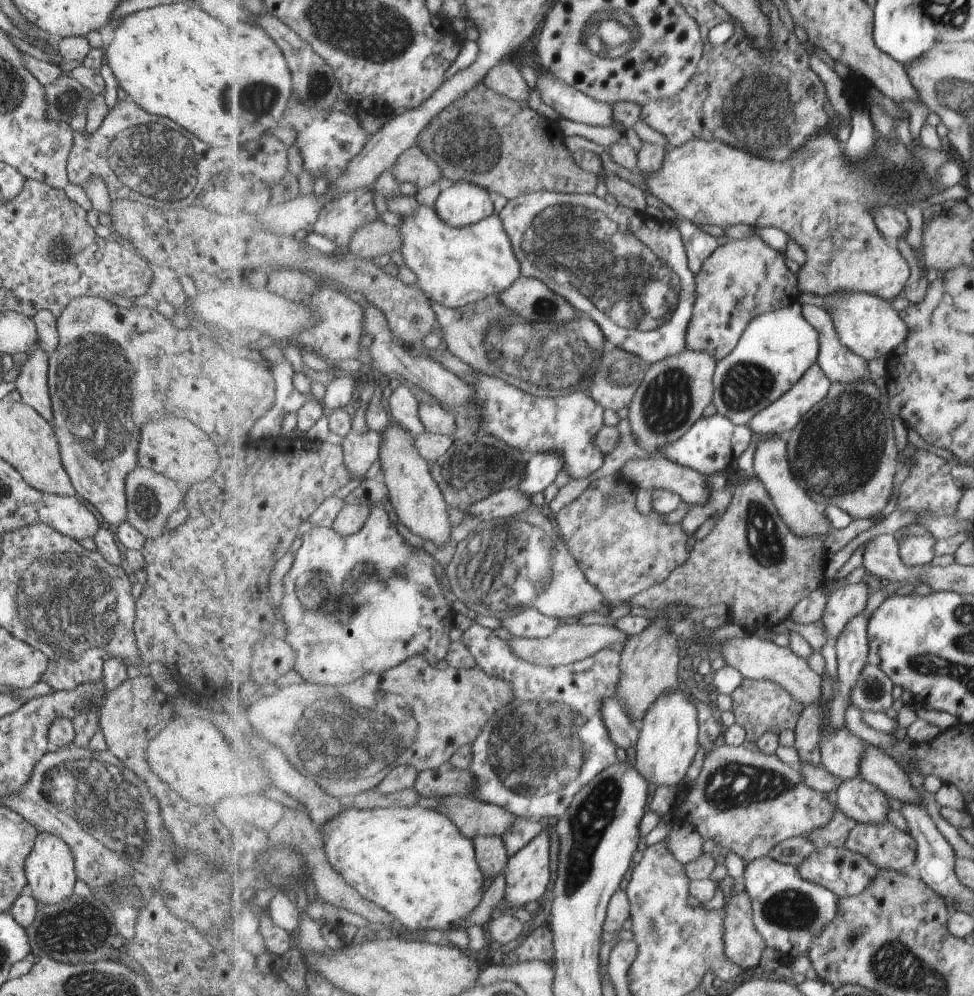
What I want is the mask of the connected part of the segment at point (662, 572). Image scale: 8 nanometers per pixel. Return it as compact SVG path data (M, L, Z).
M619 473L608 475L592 481L575 501L563 507L555 516L555 521L563 532L564 543L581 562L589 582L603 593L607 602L616 604L627 602L639 592L659 584L659 581L665 580L677 566L687 563L691 554L687 548L689 536L682 525L663 523L659 516L661 514L655 510L646 516L639 514L635 508L635 491L636 488L625 483Z

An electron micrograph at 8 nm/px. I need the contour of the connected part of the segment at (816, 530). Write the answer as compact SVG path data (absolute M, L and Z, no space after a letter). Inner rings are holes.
M772 436L763 439L756 446L754 458L756 476L766 486L785 522L794 530L796 535L825 538L829 528L831 528L831 522L821 509L821 505L817 504L801 484L795 480L791 472L788 454L787 437Z

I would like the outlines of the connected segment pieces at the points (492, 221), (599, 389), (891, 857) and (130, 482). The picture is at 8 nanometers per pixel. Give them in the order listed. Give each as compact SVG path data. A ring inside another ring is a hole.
M435 204L431 207L420 205L412 215L401 216L404 223L399 228L402 234L402 256L406 266L417 276L417 285L435 303L458 309L481 302L487 297L500 295L510 289L522 276L522 264L515 254L514 246L502 218L498 214L484 218L475 225L465 228L452 227L438 215Z
M605 339L602 367L589 388L589 395L604 409L621 410L632 404L650 365L641 357L625 352Z
M888 822L885 825L860 824L851 831L846 847L865 855L880 870L903 870L911 866L917 856L911 835Z
M135 467L126 476L124 493L126 494L126 521L135 527L145 538L146 542L156 539L165 532L167 516L175 510L181 509L184 504L186 487L173 479L164 477L154 470L145 467Z

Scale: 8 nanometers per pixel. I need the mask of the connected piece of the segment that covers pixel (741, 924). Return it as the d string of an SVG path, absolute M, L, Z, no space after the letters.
M736 893L726 910L726 955L742 969L757 968L768 944L754 921L754 906L749 893Z

